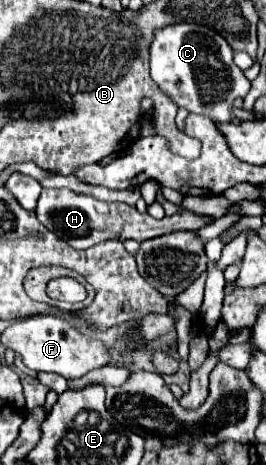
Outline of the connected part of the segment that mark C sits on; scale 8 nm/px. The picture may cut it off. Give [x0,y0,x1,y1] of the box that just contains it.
[150,22,250,122]

